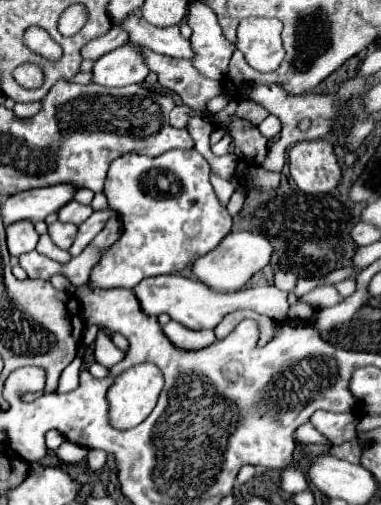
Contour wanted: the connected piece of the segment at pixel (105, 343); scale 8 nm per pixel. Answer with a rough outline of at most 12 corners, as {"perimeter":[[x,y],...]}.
{"perimeter":[[99,327],[95,361],[113,367],[125,357]]}

